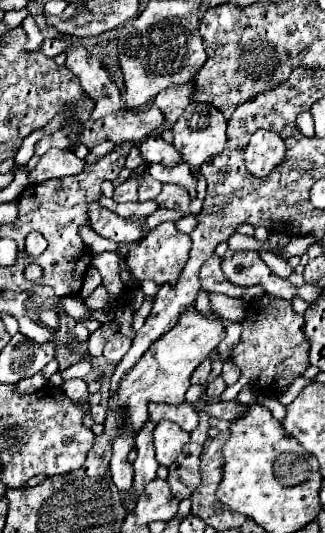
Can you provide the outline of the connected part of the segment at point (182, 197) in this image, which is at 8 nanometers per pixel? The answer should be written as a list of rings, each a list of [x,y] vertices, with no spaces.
[[[164,185],[162,193],[156,197],[156,203],[164,209],[172,209],[172,211],[188,215],[190,195],[188,195],[186,189],[182,189],[178,185]]]

